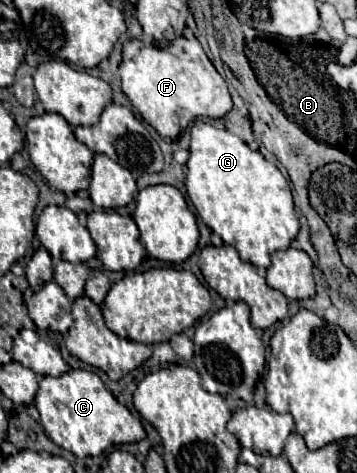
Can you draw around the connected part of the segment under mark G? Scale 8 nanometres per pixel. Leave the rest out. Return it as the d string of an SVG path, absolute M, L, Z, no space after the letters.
M203 120L191 128L191 148L187 162L187 196L197 214L227 246L235 246L241 260L267 268L271 254L287 250L299 232L299 218L293 208L291 186L273 162L251 150L241 138L219 130Z

